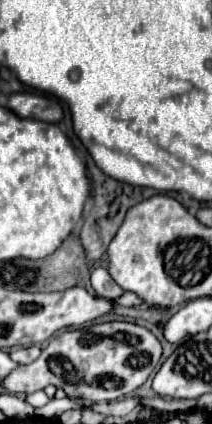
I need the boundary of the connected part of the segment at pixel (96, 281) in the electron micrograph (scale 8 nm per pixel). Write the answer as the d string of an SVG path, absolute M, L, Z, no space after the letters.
M95 268L95 270L91 272L91 286L93 286L95 294L101 296L101 298L117 300L117 298L123 294L123 288L119 288L119 286L111 280L111 276L109 276L109 272L107 272L105 268Z

